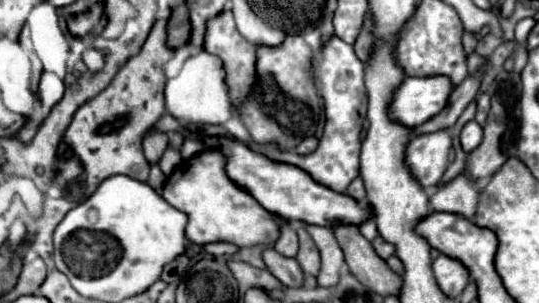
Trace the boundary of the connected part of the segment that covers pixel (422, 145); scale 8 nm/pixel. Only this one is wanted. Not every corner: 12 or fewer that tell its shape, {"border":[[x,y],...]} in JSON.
{"border":[[448,132],[408,142],[404,162],[422,188],[448,166]]}

